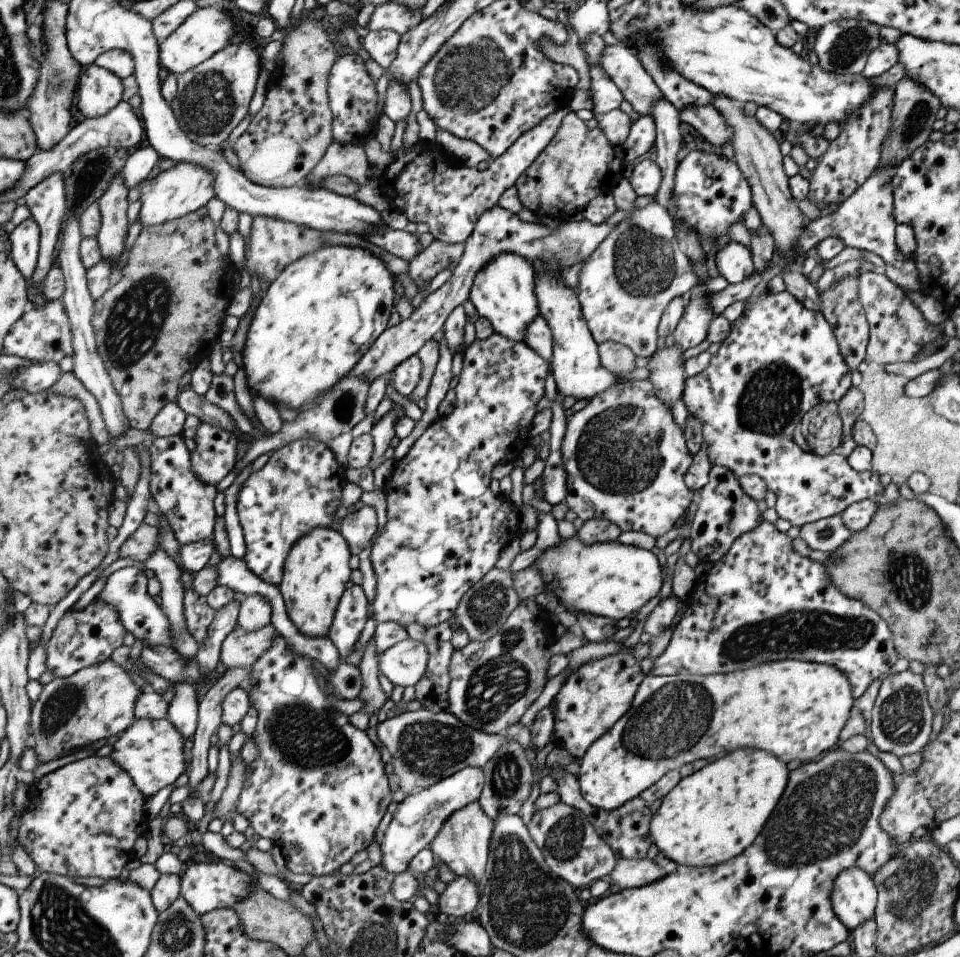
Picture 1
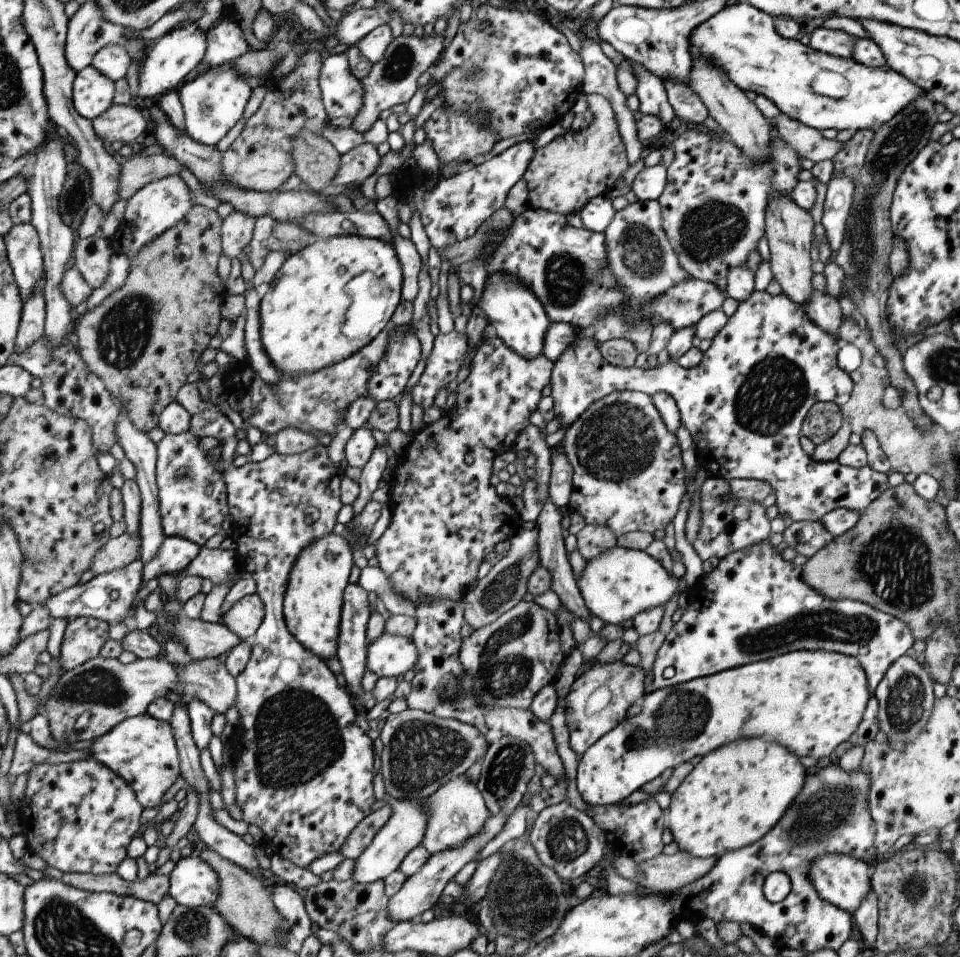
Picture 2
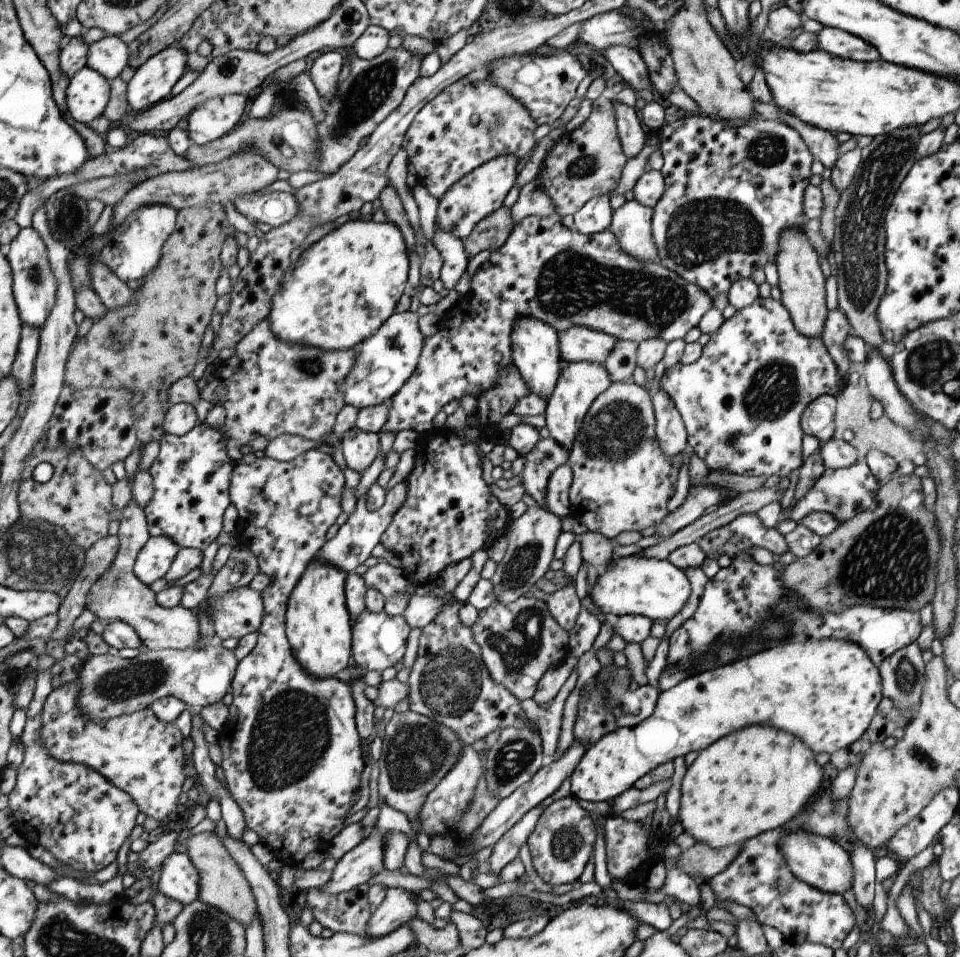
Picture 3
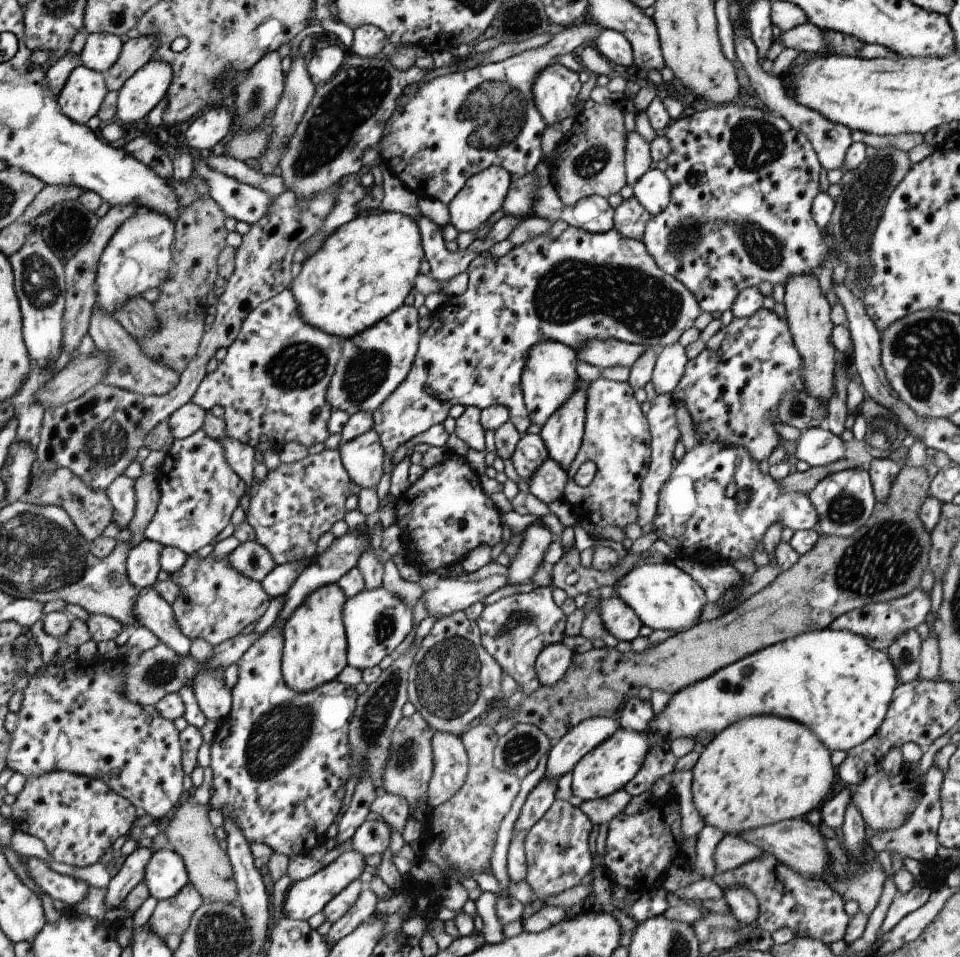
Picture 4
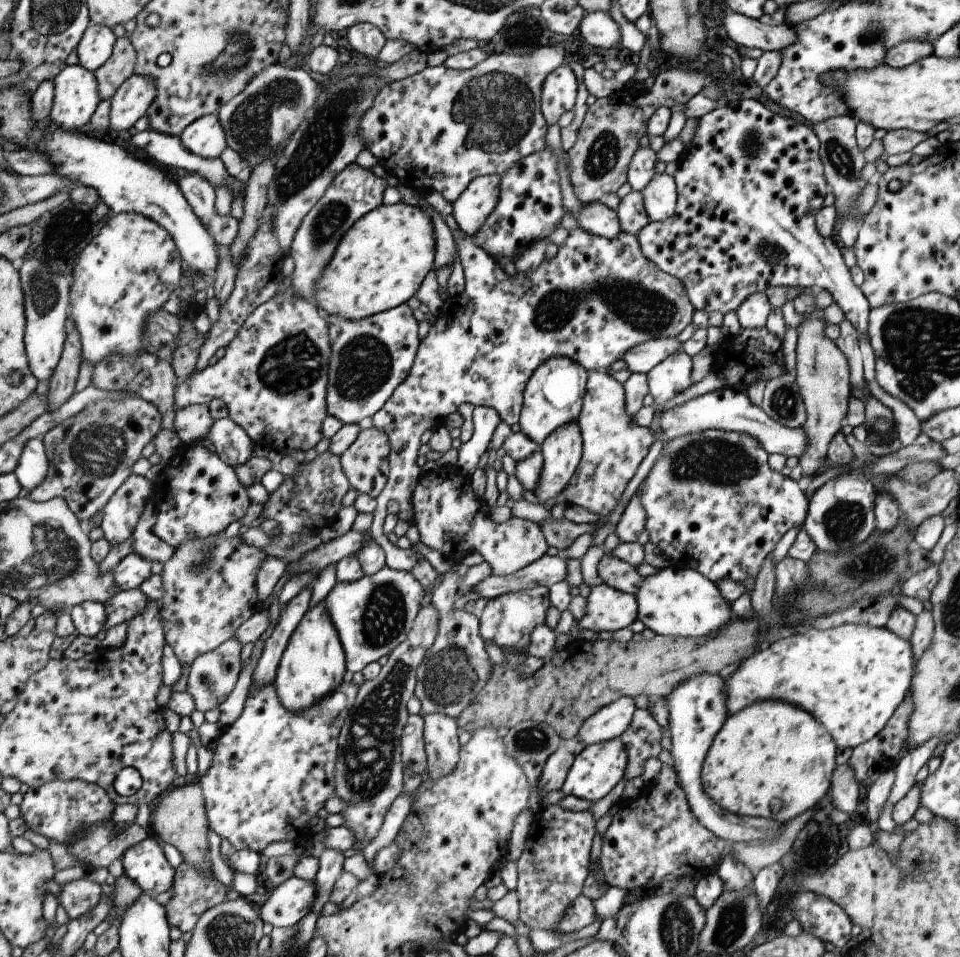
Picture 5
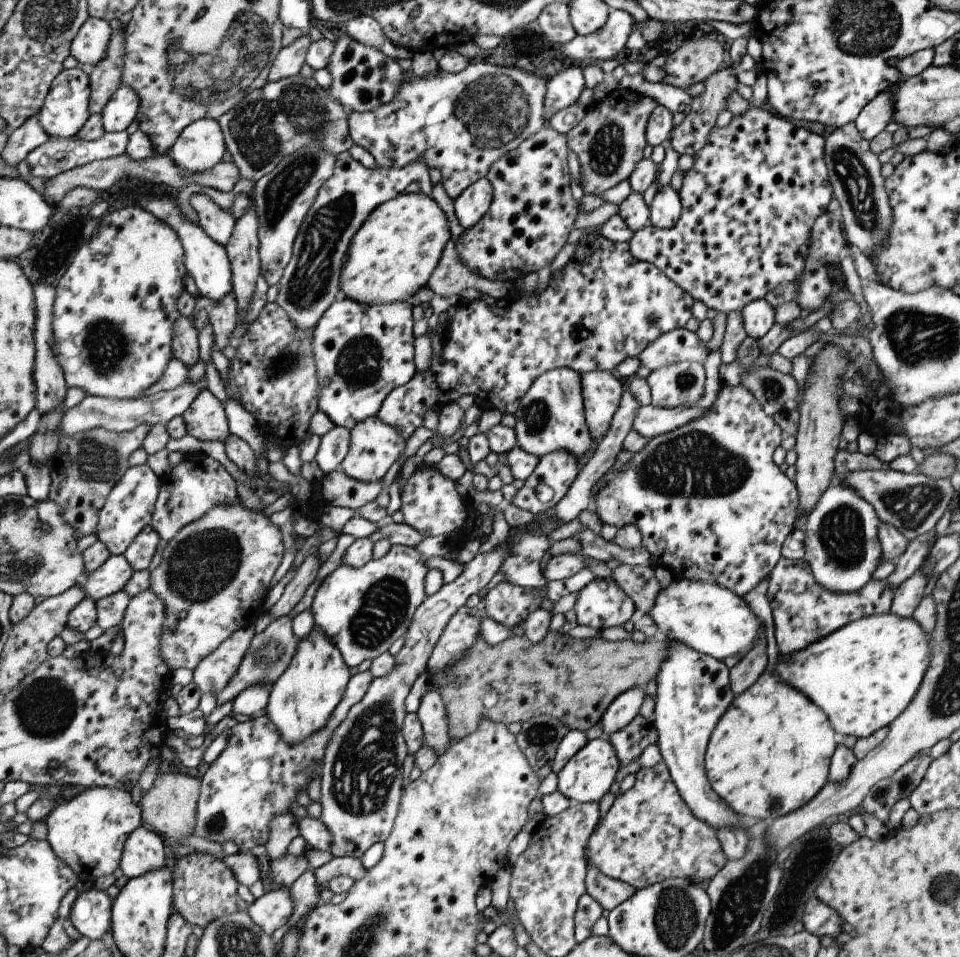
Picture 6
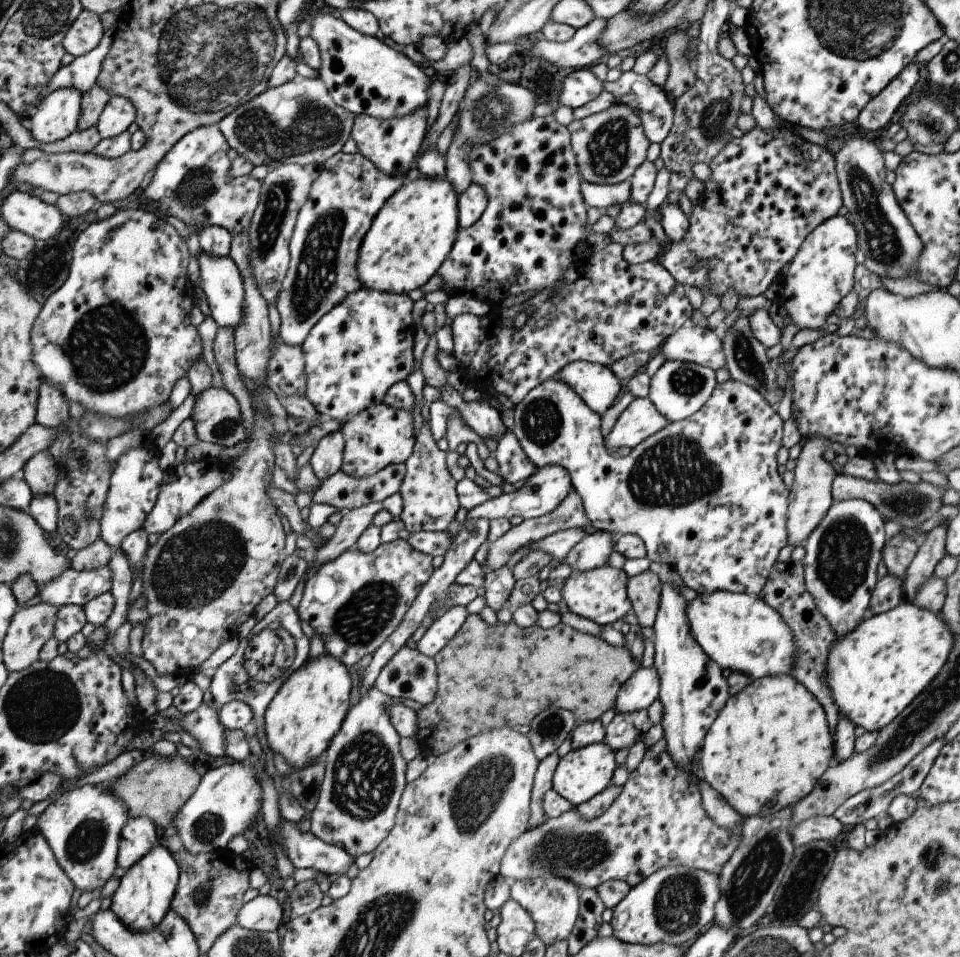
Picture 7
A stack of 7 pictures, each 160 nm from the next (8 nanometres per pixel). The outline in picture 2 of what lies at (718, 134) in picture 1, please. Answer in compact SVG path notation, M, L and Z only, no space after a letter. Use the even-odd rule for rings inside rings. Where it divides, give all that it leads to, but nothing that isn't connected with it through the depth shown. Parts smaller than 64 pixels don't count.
M671 81L663 83L663 86L674 116L687 123L703 124L708 112L696 92L693 92L687 85Z

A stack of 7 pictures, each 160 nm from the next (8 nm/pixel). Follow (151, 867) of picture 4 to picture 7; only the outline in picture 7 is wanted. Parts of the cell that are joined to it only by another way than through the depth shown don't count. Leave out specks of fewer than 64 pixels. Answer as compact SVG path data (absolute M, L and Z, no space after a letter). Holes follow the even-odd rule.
M145 816L128 818L123 824L117 844L116 866L130 867L156 844L155 826Z

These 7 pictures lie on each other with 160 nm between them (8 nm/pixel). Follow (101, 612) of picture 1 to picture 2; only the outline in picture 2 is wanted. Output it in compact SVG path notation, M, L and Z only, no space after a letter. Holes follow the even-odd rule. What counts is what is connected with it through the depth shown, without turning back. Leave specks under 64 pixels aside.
M75 617L66 624L58 664L68 671L97 657L108 639L108 622L93 617Z

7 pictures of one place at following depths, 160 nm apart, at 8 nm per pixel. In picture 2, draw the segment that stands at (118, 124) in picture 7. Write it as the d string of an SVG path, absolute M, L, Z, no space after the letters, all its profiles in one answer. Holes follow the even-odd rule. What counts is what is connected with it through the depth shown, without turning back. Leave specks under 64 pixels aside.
M194 22L185 23L180 27L171 29L159 40L150 44L141 70L138 72L138 89L136 96L149 98L156 101L159 96L167 91L177 90L177 87L186 80L187 75L192 75L206 51L206 31L199 29Z

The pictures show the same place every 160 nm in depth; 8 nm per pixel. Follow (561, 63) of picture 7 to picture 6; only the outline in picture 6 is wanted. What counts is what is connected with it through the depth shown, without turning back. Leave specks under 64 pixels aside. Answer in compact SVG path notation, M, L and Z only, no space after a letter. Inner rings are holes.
M612 9L602 27L587 36L575 35L569 42L556 48L573 60L589 59L594 63L613 58L625 46L634 28L634 18L623 9Z

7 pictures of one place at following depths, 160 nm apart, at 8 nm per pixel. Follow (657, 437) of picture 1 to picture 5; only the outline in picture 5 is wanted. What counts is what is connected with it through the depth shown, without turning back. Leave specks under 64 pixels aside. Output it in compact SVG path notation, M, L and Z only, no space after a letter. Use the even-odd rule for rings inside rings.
M587 371L587 374L576 422L582 438L582 455L559 497L566 501L566 505L575 505L600 518L607 518L625 492L625 486L635 474L639 462L649 452L654 438L649 428L637 425L626 413L622 384L613 379L609 371Z

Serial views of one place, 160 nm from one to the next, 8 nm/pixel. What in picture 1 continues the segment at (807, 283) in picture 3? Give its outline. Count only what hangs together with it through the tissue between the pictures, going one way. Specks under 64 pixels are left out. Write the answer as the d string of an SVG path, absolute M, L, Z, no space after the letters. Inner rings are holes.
M712 95L711 106L722 114L724 121L732 128L731 146L734 152L734 163L746 178L752 206L758 211L762 225L771 233L774 242L774 253L784 262L781 273L789 271L794 256L794 242L802 232L807 220L797 208L796 201L788 189L788 176L782 167L782 156L779 151L779 137L763 128L755 117L743 114L743 104L723 95Z

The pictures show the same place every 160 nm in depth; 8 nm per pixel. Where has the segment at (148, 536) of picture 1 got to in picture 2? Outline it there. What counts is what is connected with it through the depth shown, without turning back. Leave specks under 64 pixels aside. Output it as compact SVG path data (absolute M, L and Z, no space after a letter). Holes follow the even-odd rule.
M123 533L111 538L95 553L90 571L95 576L124 567L138 558L139 545L140 538L136 534Z

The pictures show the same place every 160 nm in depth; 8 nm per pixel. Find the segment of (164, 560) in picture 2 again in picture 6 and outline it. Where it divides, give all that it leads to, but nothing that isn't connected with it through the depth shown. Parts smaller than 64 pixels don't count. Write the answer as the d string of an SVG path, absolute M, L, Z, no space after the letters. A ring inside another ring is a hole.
M110 554L99 568L83 574L78 584L84 588L86 597L96 601L121 591L133 573L123 555Z

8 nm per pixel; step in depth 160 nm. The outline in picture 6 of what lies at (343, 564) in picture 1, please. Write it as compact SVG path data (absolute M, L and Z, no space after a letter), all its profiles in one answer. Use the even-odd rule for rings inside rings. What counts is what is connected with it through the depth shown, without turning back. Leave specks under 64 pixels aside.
M313 626L306 638L298 639L286 669L270 686L265 714L276 728L282 741L289 744L301 742L326 725L327 717L341 700L349 680L349 667L339 650Z

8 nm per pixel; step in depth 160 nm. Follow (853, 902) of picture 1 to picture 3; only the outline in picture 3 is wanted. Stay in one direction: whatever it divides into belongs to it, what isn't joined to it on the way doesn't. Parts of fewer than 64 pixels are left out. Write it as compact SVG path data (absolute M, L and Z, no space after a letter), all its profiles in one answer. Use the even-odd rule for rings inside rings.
M801 829L784 835L778 842L778 849L790 871L805 884L817 890L841 896L852 885L852 864L850 854L832 839L806 833Z

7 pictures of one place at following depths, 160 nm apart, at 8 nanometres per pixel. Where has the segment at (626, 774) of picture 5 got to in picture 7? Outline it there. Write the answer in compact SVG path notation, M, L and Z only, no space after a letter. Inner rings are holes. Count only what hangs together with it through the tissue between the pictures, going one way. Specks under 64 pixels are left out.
M645 709L636 712L616 712L613 720L604 728L603 742L613 752L630 748L651 726Z

